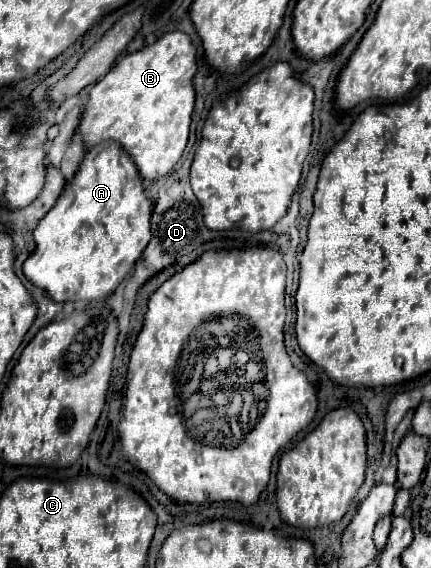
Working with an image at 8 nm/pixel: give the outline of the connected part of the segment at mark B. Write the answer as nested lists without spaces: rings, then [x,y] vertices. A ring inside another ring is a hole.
[[[169,32],[157,42],[123,56],[89,90],[79,126],[85,148],[103,140],[117,140],[129,152],[145,180],[169,174],[187,146],[195,104],[195,74],[197,50],[185,32]]]

